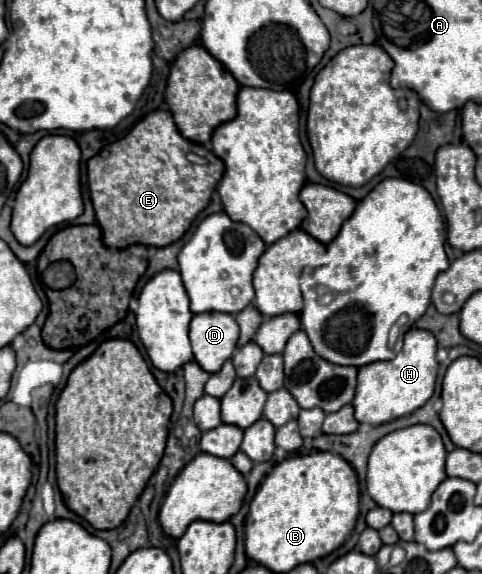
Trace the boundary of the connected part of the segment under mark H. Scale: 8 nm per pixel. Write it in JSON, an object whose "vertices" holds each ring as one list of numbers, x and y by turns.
{"vertices":[[412,327,404,335,404,347,392,361,376,361,358,369,358,385,352,401,358,423,382,425,422,407,434,393,438,375,436,337,424,329]]}

